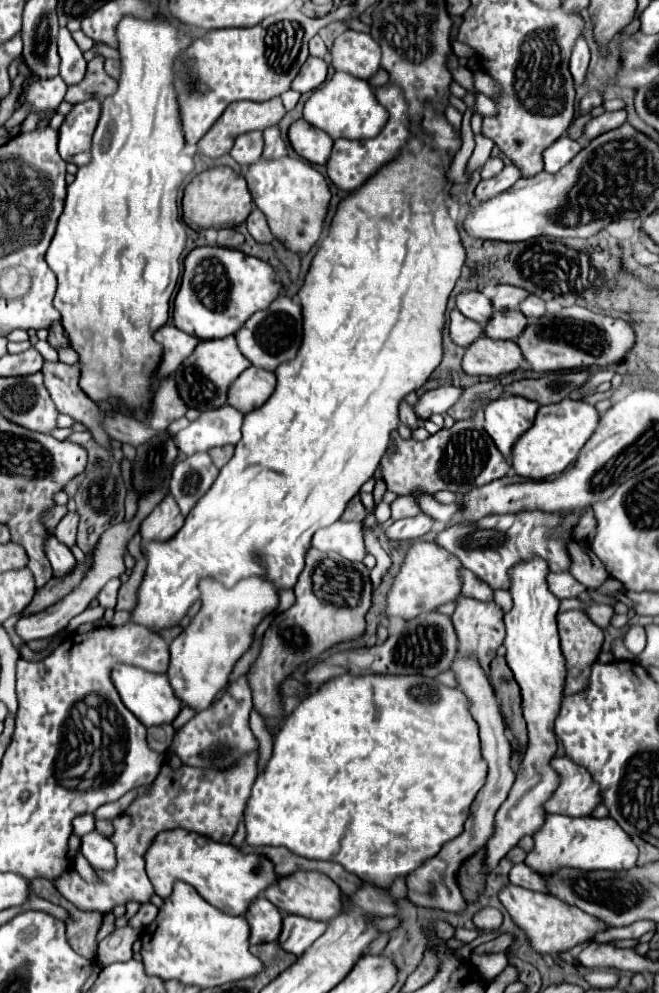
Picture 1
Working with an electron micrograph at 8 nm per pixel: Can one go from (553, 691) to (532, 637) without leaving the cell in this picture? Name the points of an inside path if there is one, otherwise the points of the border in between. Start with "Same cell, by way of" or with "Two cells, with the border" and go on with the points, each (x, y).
Same cell, by way of (557, 689)

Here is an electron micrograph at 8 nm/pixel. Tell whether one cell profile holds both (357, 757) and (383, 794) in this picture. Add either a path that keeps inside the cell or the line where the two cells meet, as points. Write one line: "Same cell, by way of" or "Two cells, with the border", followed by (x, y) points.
Same cell, by way of (384, 789)

